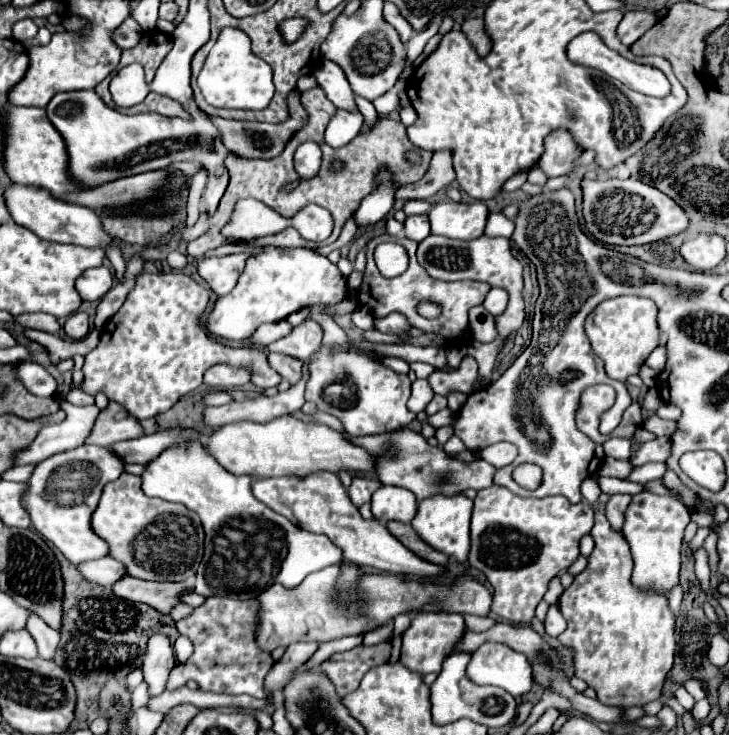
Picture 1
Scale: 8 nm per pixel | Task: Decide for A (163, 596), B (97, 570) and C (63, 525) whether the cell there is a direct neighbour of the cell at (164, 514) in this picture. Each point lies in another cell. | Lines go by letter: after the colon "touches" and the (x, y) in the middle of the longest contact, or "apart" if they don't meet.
A: touches (156, 581)
B: touches (118, 561)
C: touches (95, 509)

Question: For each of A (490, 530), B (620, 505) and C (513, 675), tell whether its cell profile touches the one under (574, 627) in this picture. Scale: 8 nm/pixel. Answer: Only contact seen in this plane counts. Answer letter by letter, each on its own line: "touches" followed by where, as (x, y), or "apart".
A: touches (593, 522)
B: touches (610, 524)
C: apart

